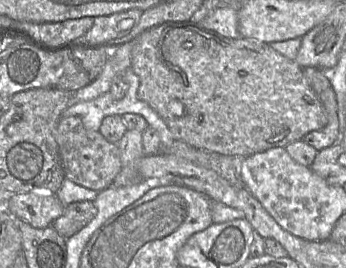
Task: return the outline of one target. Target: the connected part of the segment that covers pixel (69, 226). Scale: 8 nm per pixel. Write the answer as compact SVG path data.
M77 201L65 207L63 215L51 224L62 237L69 238L84 228L97 214L92 202Z

